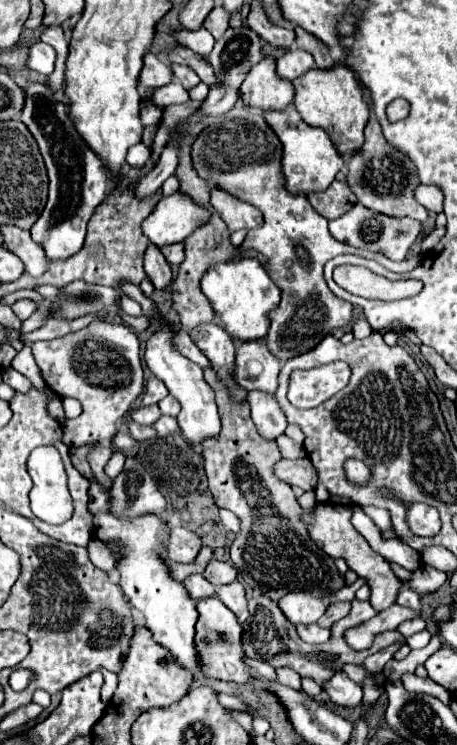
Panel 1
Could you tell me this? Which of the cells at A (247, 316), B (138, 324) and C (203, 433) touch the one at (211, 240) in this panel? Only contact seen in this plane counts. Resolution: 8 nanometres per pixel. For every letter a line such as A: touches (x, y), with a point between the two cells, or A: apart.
A: touches (203, 292)
B: apart
C: touches (177, 320)

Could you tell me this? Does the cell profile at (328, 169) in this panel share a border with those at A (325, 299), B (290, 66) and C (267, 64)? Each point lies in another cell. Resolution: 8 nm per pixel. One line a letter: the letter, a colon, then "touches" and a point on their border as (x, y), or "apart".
A: touches (281, 157)
B: apart
C: touches (277, 110)

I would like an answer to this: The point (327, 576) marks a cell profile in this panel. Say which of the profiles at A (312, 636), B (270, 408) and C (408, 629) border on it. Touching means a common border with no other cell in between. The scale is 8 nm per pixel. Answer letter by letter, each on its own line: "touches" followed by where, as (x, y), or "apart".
A: apart
B: touches (255, 425)
C: apart

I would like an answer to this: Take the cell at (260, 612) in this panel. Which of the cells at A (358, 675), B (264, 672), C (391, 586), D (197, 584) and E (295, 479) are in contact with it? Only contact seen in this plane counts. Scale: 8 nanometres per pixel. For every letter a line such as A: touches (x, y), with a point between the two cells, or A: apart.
A: touches (350, 663)
B: touches (261, 661)
C: touches (373, 605)
D: apart
E: apart

